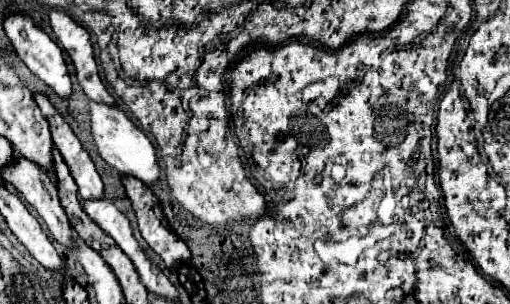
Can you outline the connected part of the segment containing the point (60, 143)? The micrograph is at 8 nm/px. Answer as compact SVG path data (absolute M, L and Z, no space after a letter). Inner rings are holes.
M36 94L36 102L38 102L44 118L50 124L50 132L52 132L56 150L62 154L64 162L70 168L74 182L78 184L80 198L82 200L104 198L104 186L102 186L100 174L94 168L94 162L90 160L90 156L82 150L80 140L74 136L70 126L62 120L58 110L48 102L48 98L44 94Z

